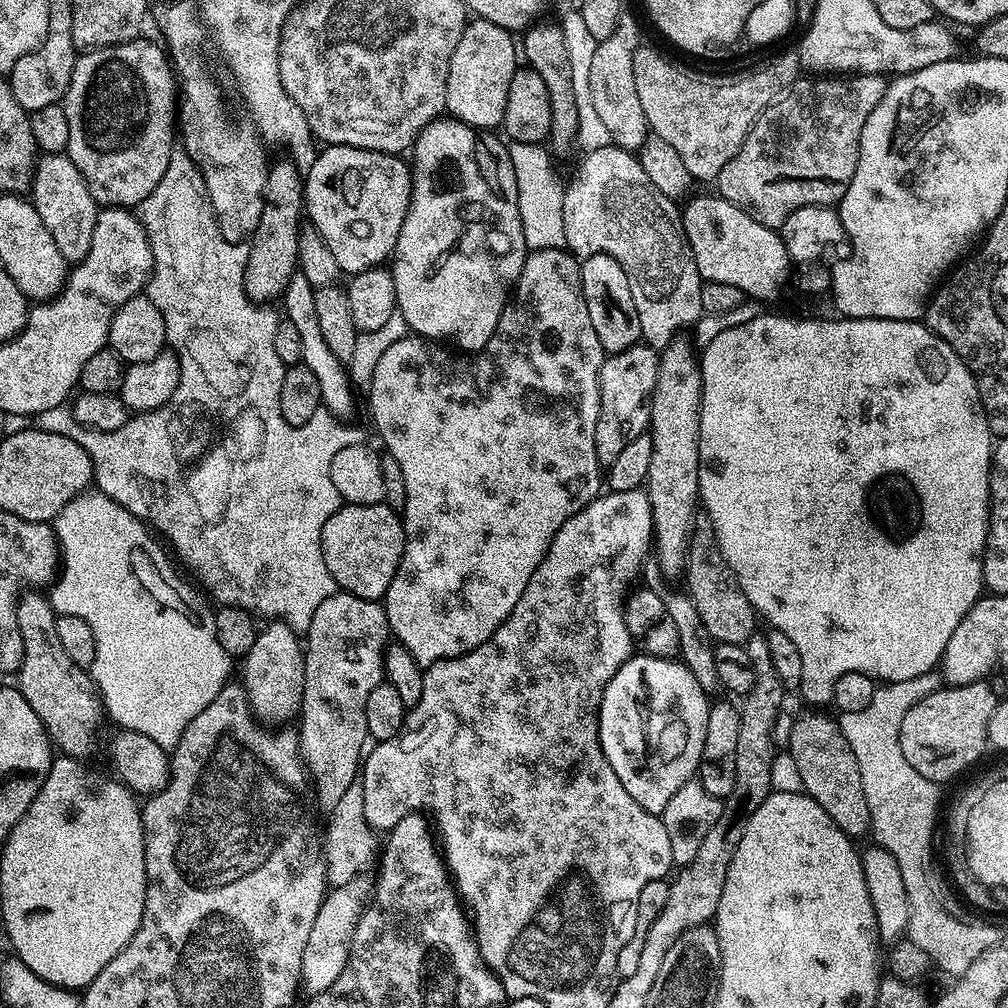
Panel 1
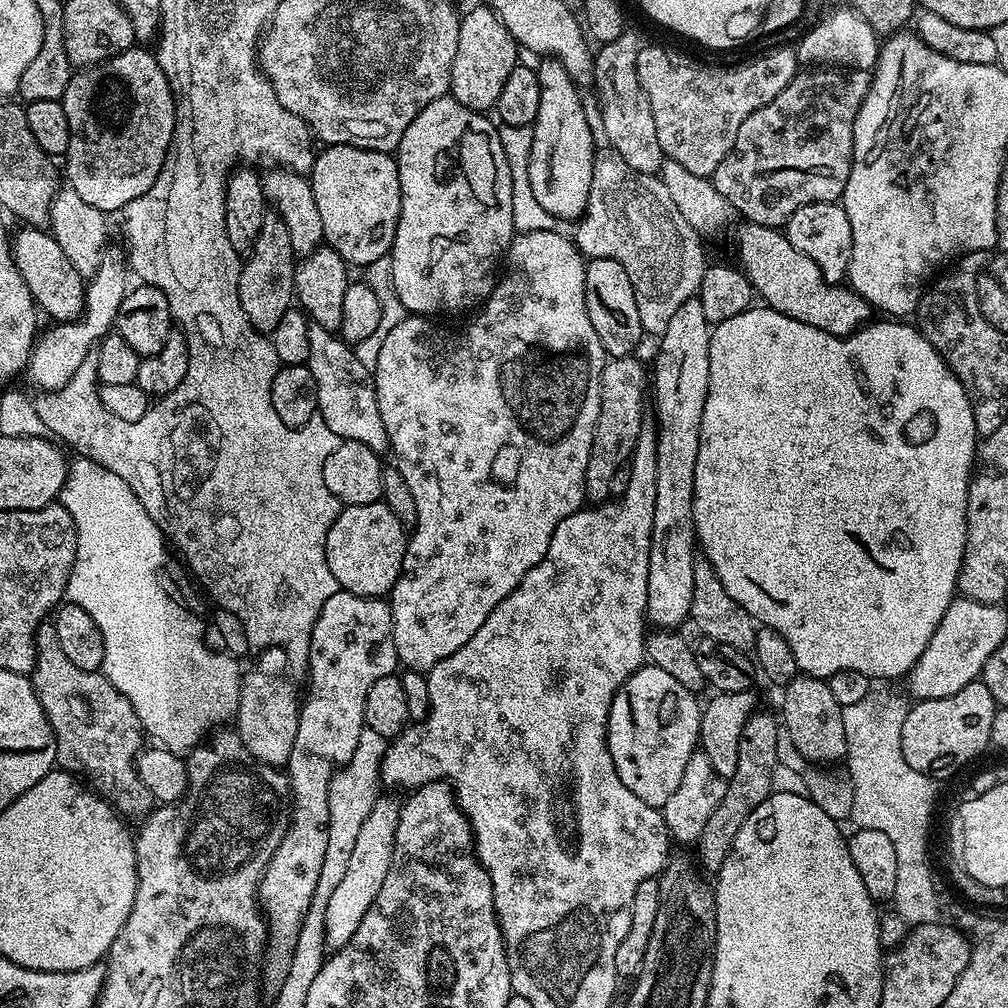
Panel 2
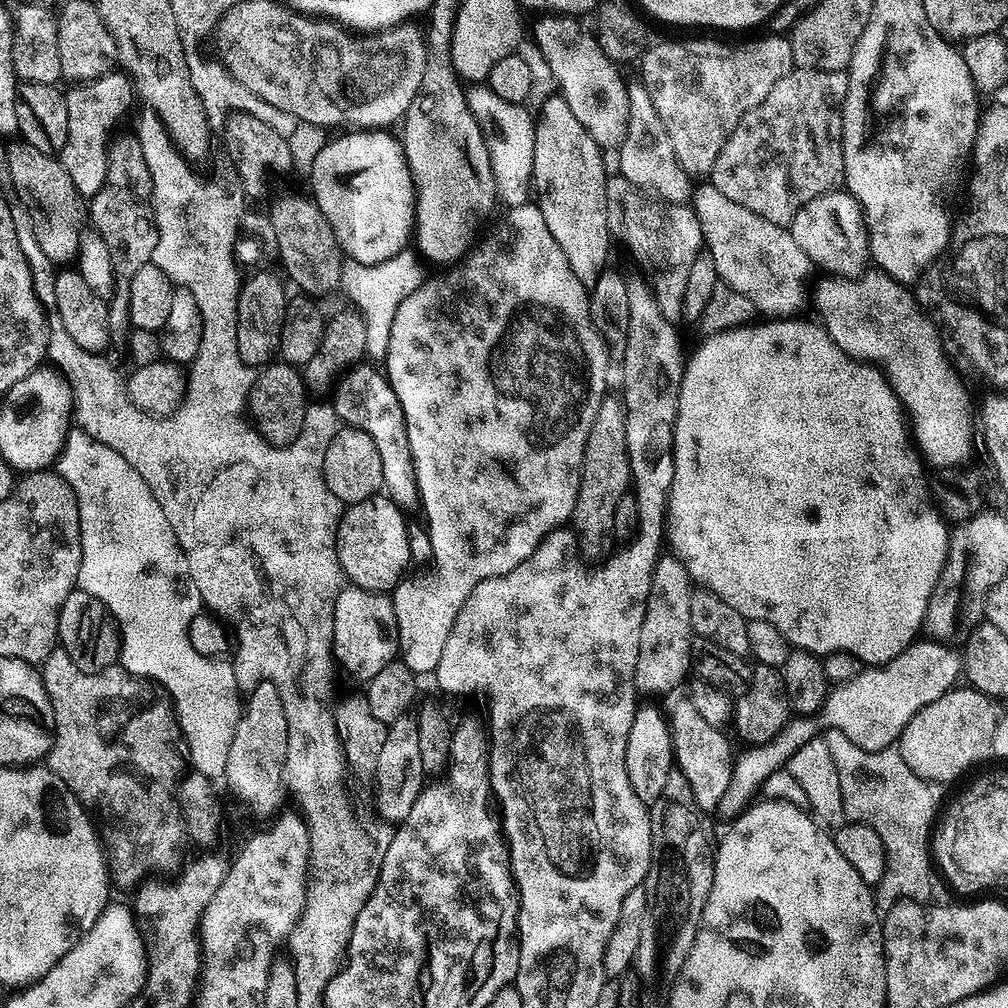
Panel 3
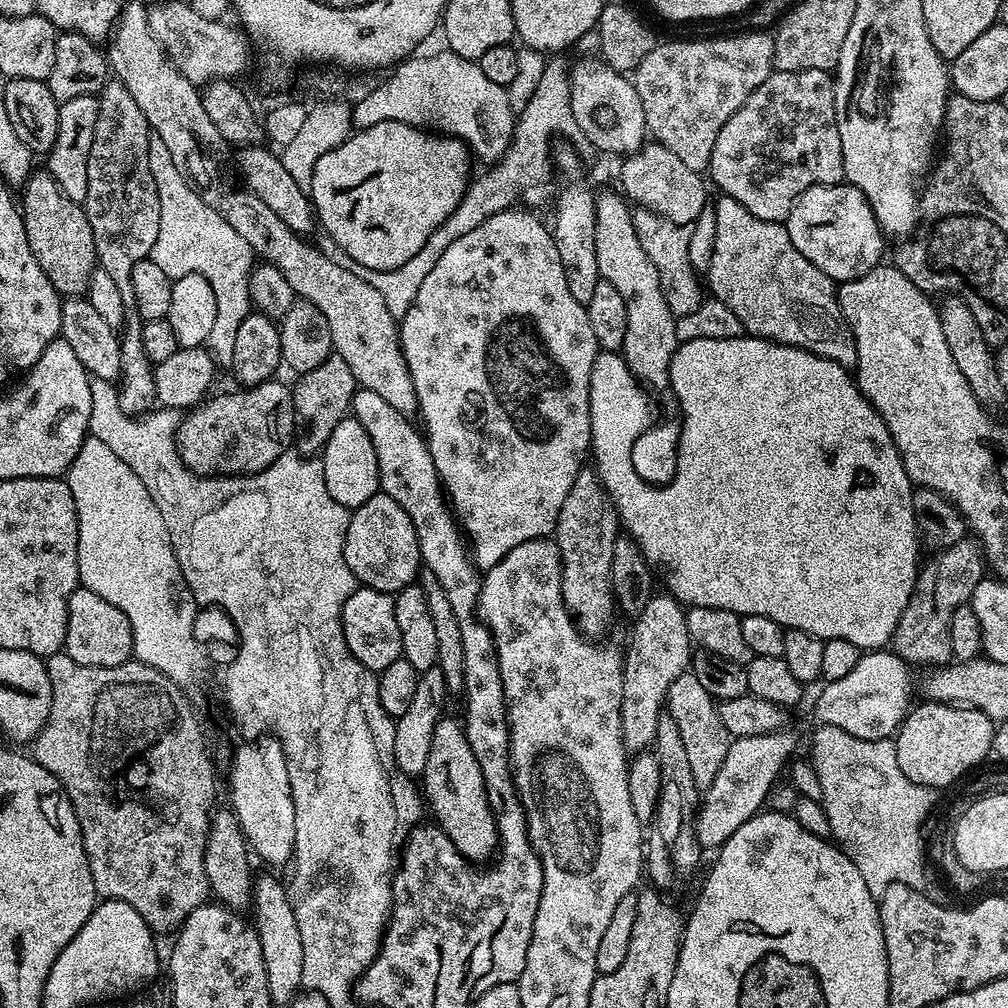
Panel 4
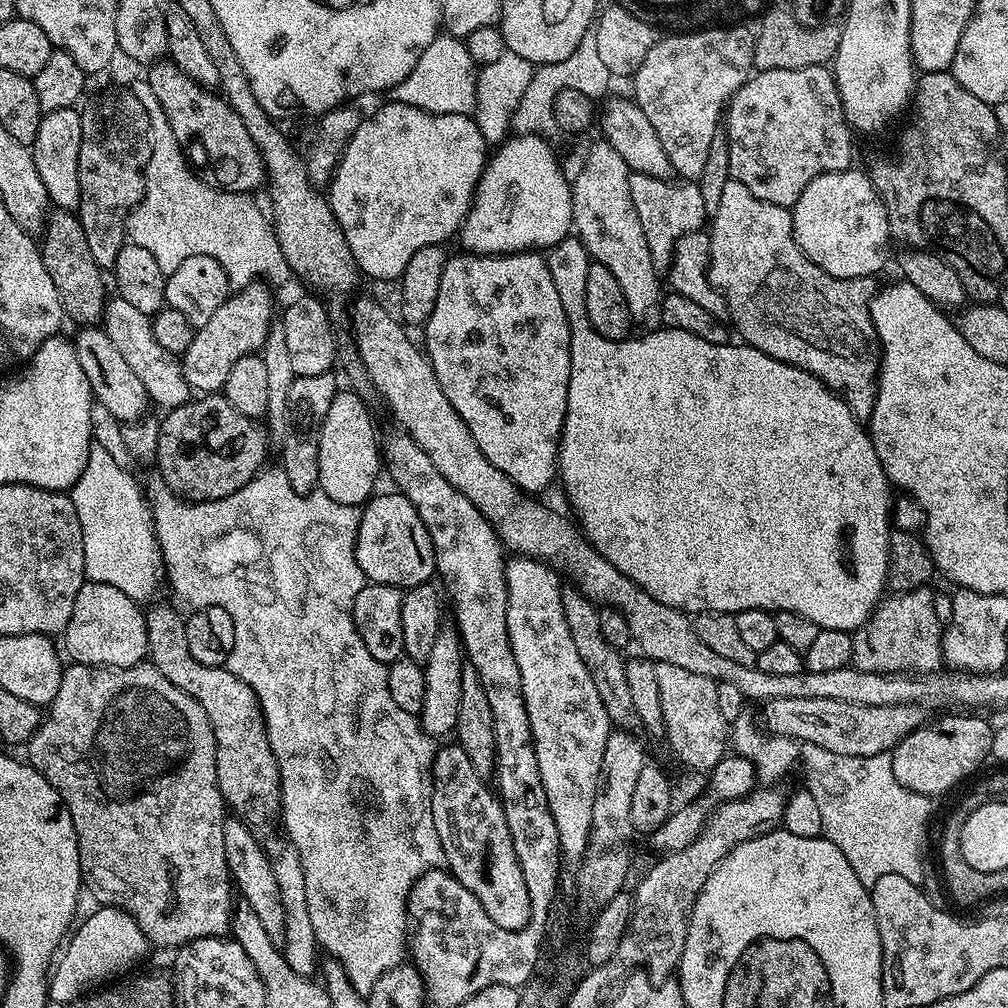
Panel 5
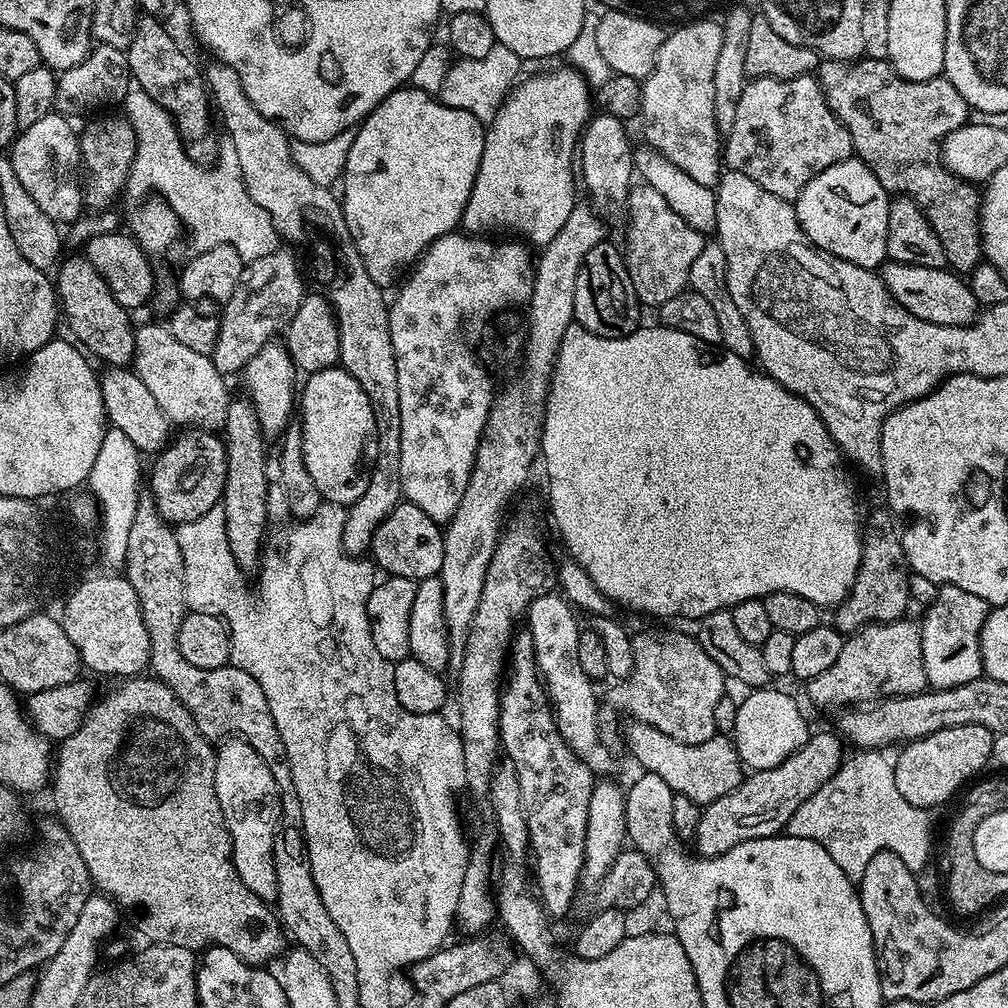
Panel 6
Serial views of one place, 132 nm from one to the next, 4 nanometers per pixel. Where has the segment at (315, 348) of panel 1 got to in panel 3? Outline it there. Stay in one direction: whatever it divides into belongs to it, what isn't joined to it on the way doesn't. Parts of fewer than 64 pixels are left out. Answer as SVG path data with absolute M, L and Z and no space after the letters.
M361 362L347 369L335 381L331 392L330 408L335 412L341 425L360 428L363 432L368 432L370 438L374 438L374 446L378 450L378 458L382 462L383 491L401 510L408 510L412 507L415 509L420 503L420 495L414 478L404 415L392 387L388 384L387 375L379 367L368 362Z

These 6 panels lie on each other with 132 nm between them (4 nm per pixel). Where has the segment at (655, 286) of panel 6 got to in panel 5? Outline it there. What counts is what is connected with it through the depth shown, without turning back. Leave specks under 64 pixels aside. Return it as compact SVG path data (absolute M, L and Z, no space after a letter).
M632 172L630 198L634 198L634 210L638 210L642 234L646 234L650 258L654 258L657 270L666 270L672 264L678 238L691 232L699 232L705 227L706 213L702 206L702 190L695 182L677 182L675 179L652 176L650 173Z

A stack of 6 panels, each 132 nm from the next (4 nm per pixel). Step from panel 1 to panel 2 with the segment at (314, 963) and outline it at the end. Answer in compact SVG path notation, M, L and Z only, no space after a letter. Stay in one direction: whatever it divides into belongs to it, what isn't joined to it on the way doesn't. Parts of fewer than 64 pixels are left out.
M377 799L369 817L362 824L362 830L358 830L358 842L354 842L354 850L350 850L350 863L346 866L346 874L342 874L342 882L338 882L338 886L328 892L324 943L329 949L335 950L350 942L365 917L366 910L370 910L374 898L378 898L378 890L382 890L382 882L386 882L386 874L394 858L394 842L398 834L401 807L399 799Z

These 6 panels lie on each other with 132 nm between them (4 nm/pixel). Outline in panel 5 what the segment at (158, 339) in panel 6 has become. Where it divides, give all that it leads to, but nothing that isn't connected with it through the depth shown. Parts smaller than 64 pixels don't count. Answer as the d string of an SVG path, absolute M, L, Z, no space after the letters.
M109 299L104 305L102 327L110 342L114 342L116 349L122 353L122 358L126 358L130 370L134 370L142 386L146 386L146 394L153 405L161 404L164 410L171 410L193 399L194 389L186 382L181 361L170 354L170 350L162 350L162 346L158 346L152 321L146 314L142 314L142 310L130 306L130 302L125 300Z

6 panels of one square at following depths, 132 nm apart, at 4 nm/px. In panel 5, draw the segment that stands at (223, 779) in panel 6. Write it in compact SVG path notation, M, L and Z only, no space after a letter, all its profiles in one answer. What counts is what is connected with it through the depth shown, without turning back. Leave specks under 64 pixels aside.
M228 818L224 822L222 842L226 842L226 862L228 873L240 892L245 903L254 909L254 914L262 921L266 934L277 946L284 943L286 930L286 910L282 910L282 893L278 890L278 882L274 879L274 866L270 866L270 858L265 845L257 840L251 827L239 818Z

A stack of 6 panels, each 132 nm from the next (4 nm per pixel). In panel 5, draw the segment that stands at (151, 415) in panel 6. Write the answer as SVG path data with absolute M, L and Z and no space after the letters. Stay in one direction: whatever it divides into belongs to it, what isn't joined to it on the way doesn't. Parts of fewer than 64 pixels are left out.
M84 326L77 332L80 333L74 336L74 343L78 363L86 374L86 382L90 382L90 390L95 403L106 406L106 410L110 410L110 414L114 414L114 418L121 422L144 419L150 408L146 386L142 386L138 374L134 374L134 370L130 370L126 358L122 358L122 353L116 349L114 342L110 342L103 327Z

